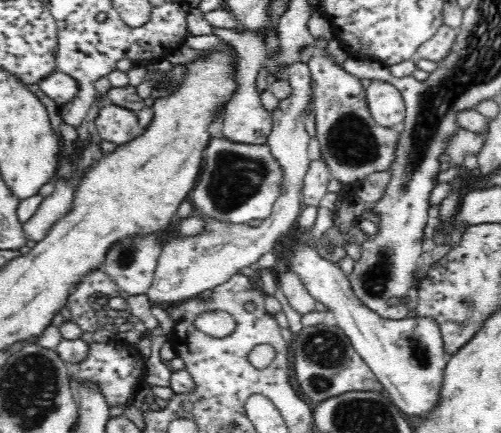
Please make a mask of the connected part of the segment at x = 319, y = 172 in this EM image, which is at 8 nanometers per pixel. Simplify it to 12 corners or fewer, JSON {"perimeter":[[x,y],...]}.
{"perimeter":[[310,161],[300,193],[303,206],[319,207],[331,170]]}

